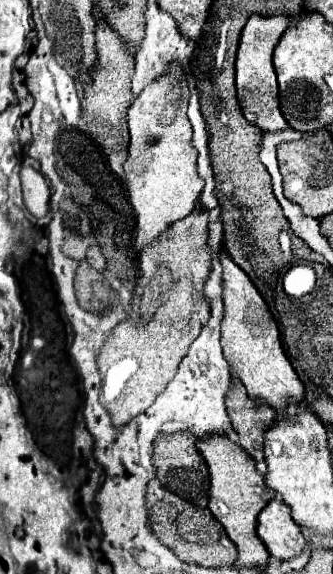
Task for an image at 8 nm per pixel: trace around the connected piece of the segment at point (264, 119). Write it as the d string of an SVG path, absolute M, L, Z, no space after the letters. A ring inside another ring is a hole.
M251 16L241 32L241 42L237 50L237 98L243 110L243 116L259 126L263 132L279 132L289 128L287 120L281 114L279 108L279 90L277 90L277 76L273 70L273 50L277 42L281 40L283 32L297 24L299 16Z

